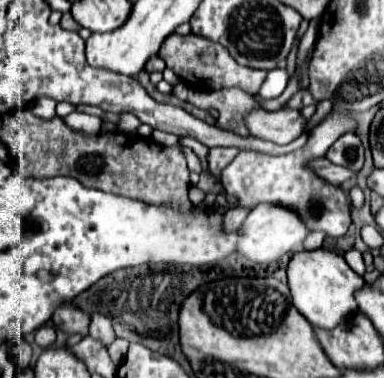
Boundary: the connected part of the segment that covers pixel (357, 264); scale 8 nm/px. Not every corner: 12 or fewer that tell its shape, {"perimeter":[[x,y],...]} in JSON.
{"perimeter":[[351,248],[343,254],[347,264],[359,276],[365,274],[363,254]]}

